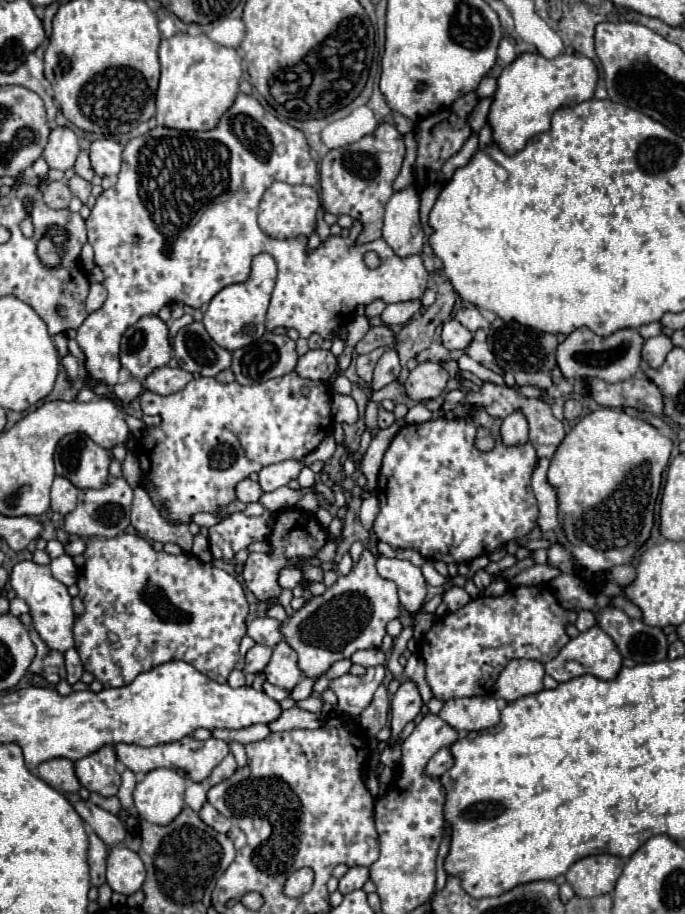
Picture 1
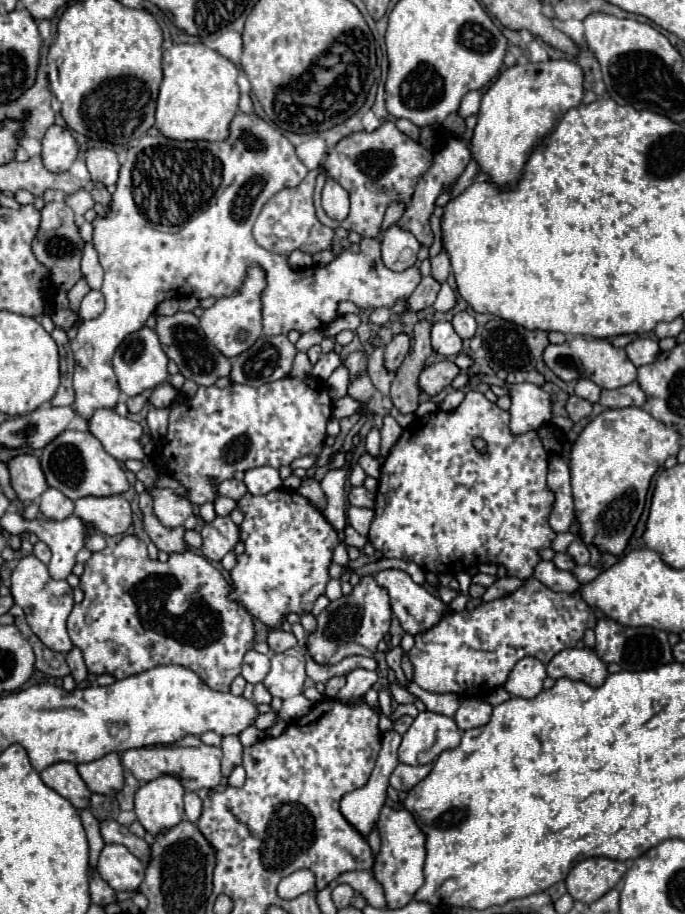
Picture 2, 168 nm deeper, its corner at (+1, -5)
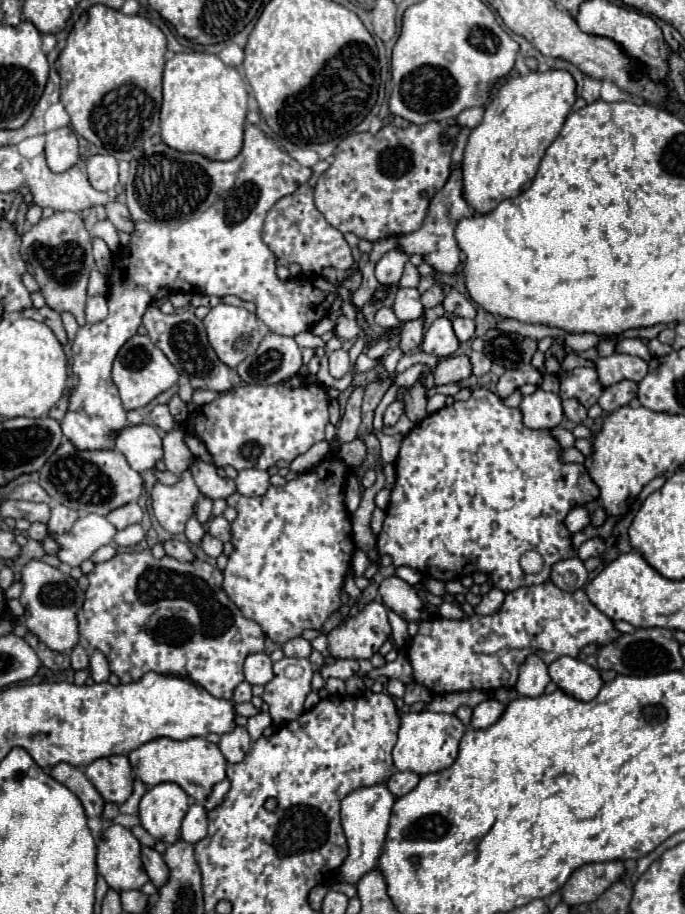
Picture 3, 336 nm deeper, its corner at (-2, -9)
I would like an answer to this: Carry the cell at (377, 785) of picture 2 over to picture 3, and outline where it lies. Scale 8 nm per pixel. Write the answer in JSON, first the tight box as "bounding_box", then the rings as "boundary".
{"bounding_box":[338,783,394,883],"boundary":[[[376,783],[372,787],[356,789],[342,799],[342,827],[348,839],[348,859],[338,871],[340,881],[356,883],[362,875],[366,875],[376,865],[386,841],[392,805],[394,805],[394,795],[388,791],[386,783]]]}

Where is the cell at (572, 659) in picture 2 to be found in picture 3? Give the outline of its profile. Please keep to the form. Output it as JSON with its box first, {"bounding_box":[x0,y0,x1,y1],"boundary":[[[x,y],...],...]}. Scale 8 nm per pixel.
{"bounding_box":[548,657,604,701],"boundary":[[[560,657],[548,667],[550,679],[568,695],[590,701],[598,695],[604,681],[600,677],[600,671],[590,667],[588,663],[574,659],[574,657]]]}

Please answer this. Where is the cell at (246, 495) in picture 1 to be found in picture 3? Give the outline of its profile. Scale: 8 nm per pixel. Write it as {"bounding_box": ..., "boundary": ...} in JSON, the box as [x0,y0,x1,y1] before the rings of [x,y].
{"bounding_box":[192,461,236,499],"boundary":[[[196,461],[192,465],[192,475],[194,481],[198,485],[198,489],[202,491],[202,495],[210,497],[210,499],[228,499],[232,493],[236,493],[236,483],[232,479],[222,479],[216,473],[216,467]]]}

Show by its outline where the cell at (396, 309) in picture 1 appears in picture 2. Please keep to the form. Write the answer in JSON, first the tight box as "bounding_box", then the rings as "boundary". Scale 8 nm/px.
{"bounding_box":[407,277,441,311],"boundary":[[[423,277],[421,283],[417,285],[417,289],[407,299],[409,309],[411,311],[423,311],[423,309],[431,307],[437,293],[439,293],[439,287],[441,287],[441,283],[437,283],[433,277]]]}

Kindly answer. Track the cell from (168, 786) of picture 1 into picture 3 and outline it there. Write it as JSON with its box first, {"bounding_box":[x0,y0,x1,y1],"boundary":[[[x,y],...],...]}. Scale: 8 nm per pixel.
{"bounding_box":[140,783,188,843],"boundary":[[[158,783],[150,787],[140,801],[142,827],[164,843],[174,843],[188,809],[188,795],[176,783]]]}

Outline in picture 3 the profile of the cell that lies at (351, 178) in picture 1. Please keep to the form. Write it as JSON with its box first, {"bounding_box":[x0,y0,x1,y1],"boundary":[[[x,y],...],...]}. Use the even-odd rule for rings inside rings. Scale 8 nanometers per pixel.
{"bounding_box":[314,121,458,243],"boundary":[[[434,121],[406,129],[390,123],[374,135],[352,133],[344,137],[336,147],[330,169],[322,173],[316,183],[314,201],[318,211],[338,231],[350,231],[372,243],[382,237],[416,231],[426,217],[428,201],[444,187],[446,175],[450,175],[450,153],[458,131],[458,125],[440,127],[440,123]],[[442,133],[448,133],[448,145],[440,143]]]}

